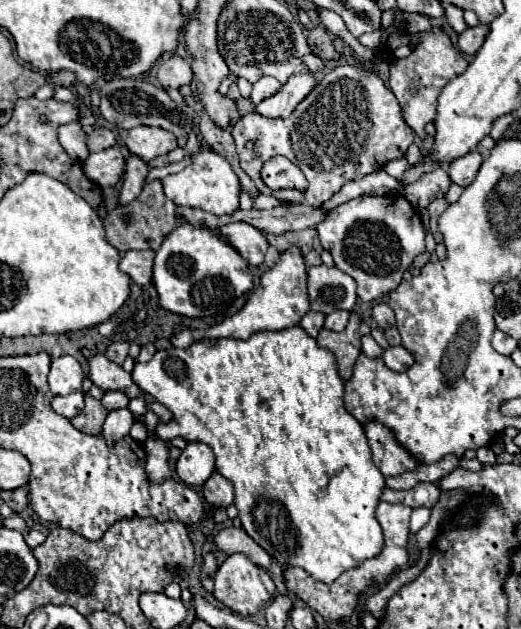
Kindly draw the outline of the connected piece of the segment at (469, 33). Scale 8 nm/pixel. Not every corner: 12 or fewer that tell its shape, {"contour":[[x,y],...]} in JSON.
{"contour":[[483,25],[467,27],[459,35],[459,49],[475,55],[487,37]]}

